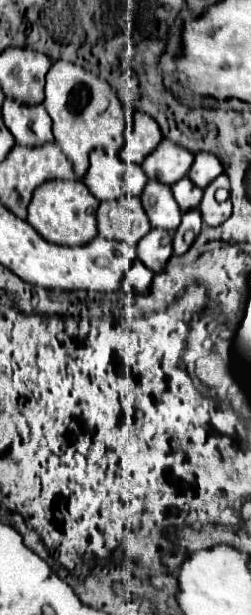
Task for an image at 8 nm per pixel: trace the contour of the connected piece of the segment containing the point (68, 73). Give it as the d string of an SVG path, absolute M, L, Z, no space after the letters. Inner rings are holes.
M57 61L51 65L45 83L45 111L53 121L53 137L57 147L67 155L73 165L75 179L83 179L89 167L89 153L95 149L109 151L111 145L123 145L125 131L125 107L111 85L87 69Z

